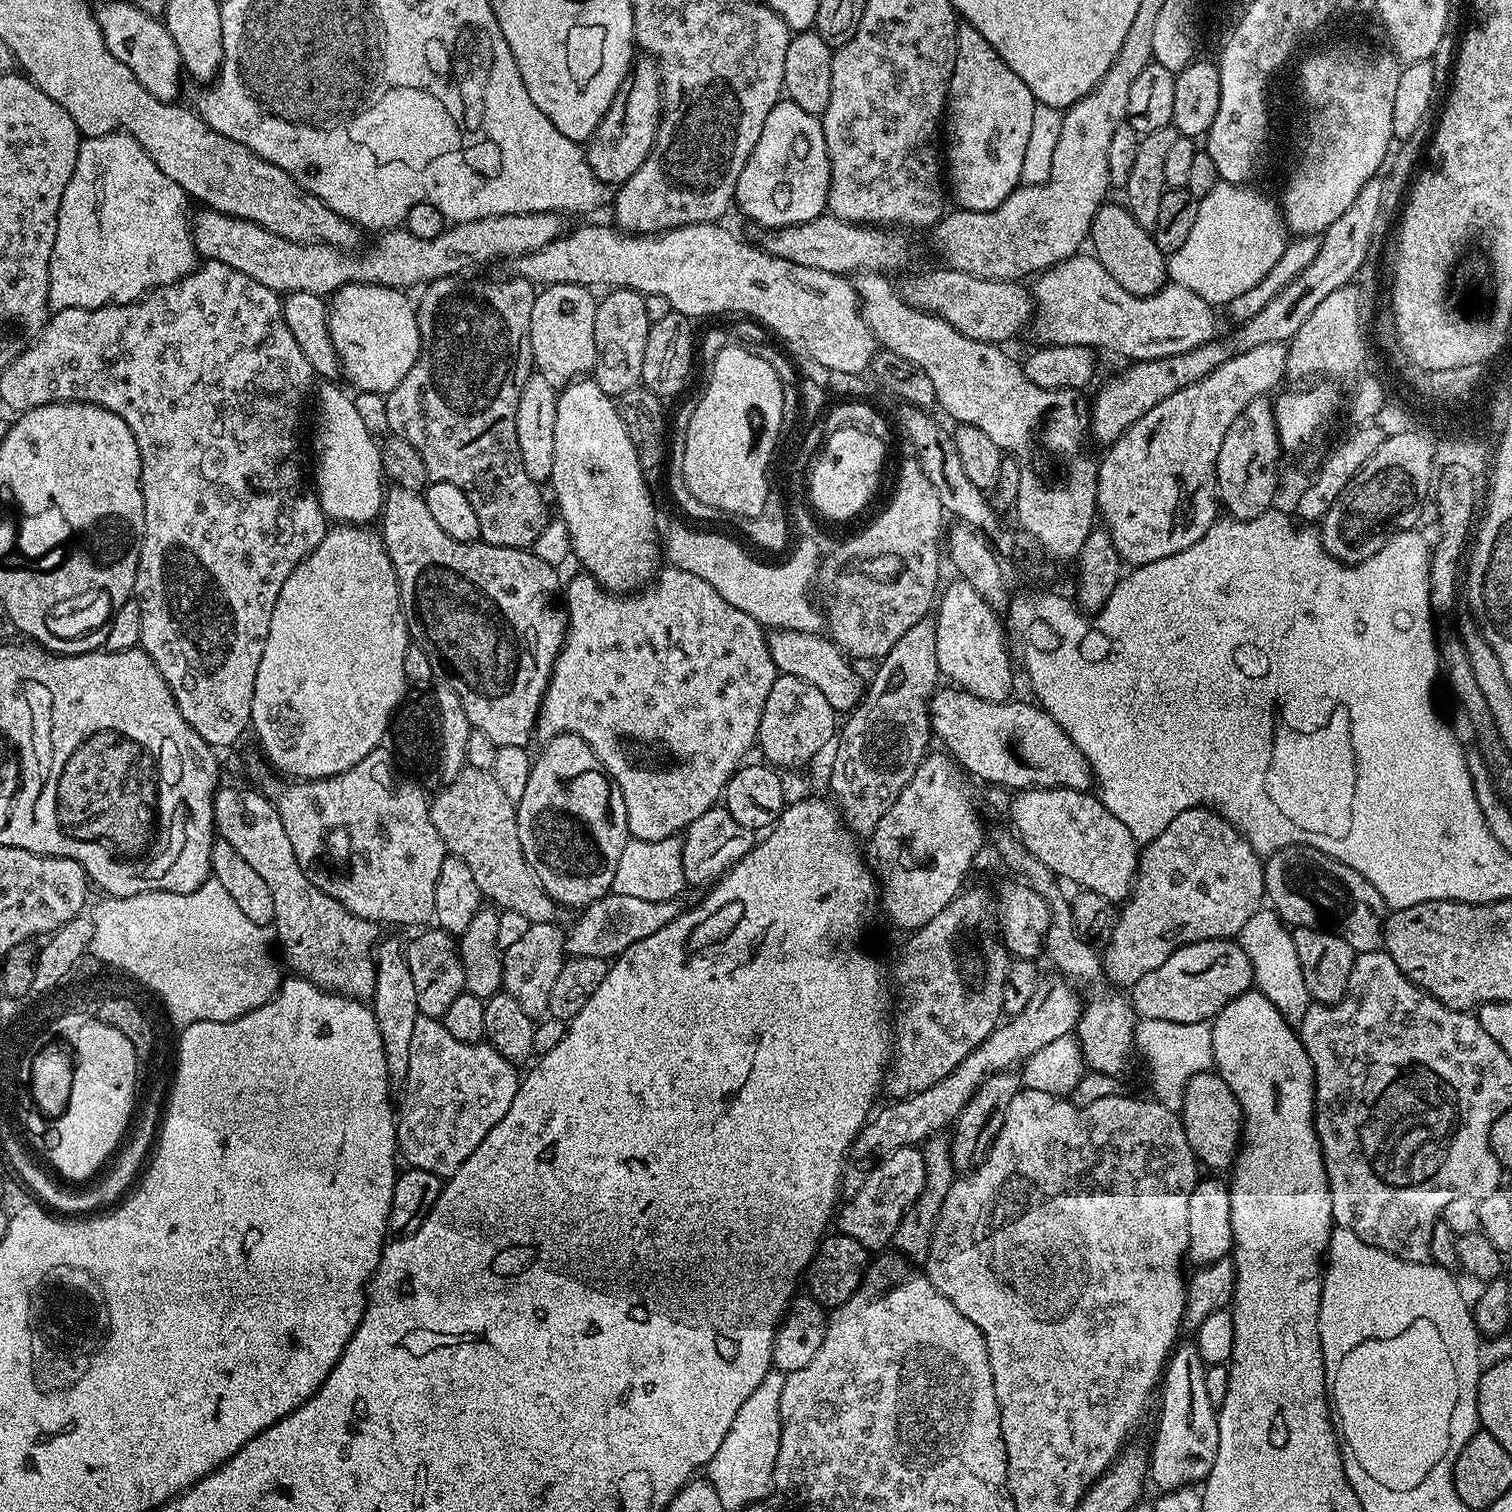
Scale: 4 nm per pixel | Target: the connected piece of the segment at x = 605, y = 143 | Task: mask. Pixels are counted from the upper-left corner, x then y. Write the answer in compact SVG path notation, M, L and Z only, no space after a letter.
M651 57L640 59L628 69L628 77L618 86L614 102L610 102L610 110L606 110L602 122L598 122L594 134L586 142L590 170L594 170L605 186L619 186L628 181L630 174L646 162L654 146L656 131L660 129L660 68Z

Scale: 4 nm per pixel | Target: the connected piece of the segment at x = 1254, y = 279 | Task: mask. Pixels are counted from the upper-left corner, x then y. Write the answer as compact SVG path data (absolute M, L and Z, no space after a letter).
M1219 182L1210 194L1199 199L1198 218L1194 218L1186 243L1167 257L1171 283L1194 290L1208 304L1227 306L1230 298L1238 298L1270 274L1270 266L1284 253L1286 225L1281 209L1250 189Z

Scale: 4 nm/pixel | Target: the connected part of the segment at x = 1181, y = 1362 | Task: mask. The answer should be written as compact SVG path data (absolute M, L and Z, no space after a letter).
M1184 1342L1177 1343L1176 1347L1173 1348L1171 1356L1168 1357L1167 1365L1162 1373L1162 1387L1158 1392L1158 1400L1160 1396L1160 1421L1156 1424L1156 1437L1153 1438L1152 1444L1150 1443L1150 1480L1151 1483L1156 1483L1160 1490L1164 1492L1172 1492L1178 1488L1187 1488L1189 1486L1199 1485L1201 1482L1208 1479L1210 1470L1214 1466L1216 1461L1216 1447L1218 1446L1218 1422L1216 1417L1218 1415L1217 1409L1210 1402L1210 1397L1206 1395L1206 1374L1204 1359L1198 1354L1195 1343Z

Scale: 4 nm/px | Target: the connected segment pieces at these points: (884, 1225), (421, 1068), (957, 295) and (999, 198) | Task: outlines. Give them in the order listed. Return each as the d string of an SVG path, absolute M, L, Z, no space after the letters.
M916 1146L896 1148L873 1168L862 1190L858 1190L858 1194L847 1201L848 1205L839 1209L839 1231L862 1242L862 1246L869 1250L880 1248L884 1243L887 1245L898 1230L898 1222L902 1222L908 1213L908 1207L922 1194L925 1182L926 1162L923 1151Z
M420 1016L418 1022L414 1022L414 1035L410 1042L410 1070L402 1081L404 1101L398 1104L396 1146L403 1163L430 1170L430 1174L441 1178L453 1176L458 1166L478 1150L482 1138L486 1138L486 1134L506 1118L506 1110L510 1110L510 1102L514 1102L514 1094L518 1094L522 1079L516 1068L513 1061L495 1052L491 1044L458 1042L458 1038L452 1037L439 1019Z
M939 266L933 272L920 272L917 276L908 276L898 284L901 298L920 312L928 312L931 316L945 320L958 330L958 334L966 334L966 338L981 340L987 344L1003 345L1004 340L1012 340L1023 328L1029 327L1034 316L1034 300L1023 287L1023 283L1014 280L983 280L965 272L959 272L947 266Z
M961 23L956 29L956 61L954 74L948 87L946 105L946 180L950 185L950 196L957 200L965 212L993 212L1015 188L1021 187L1022 161L1026 155L1026 145L1030 139L1030 129L1034 119L1037 101L1030 94L1026 82L1006 66L1006 62L974 30L974 26Z

